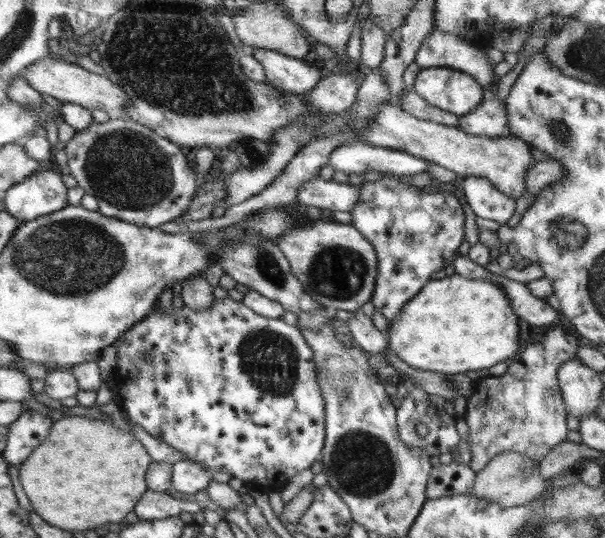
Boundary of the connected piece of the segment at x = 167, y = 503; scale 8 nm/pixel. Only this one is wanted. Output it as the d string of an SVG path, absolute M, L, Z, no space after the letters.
M148 488L137 501L133 512L140 521L164 520L171 516L177 517L181 512L192 515L203 512L203 507L192 498L185 501L174 498L170 491L157 492Z

